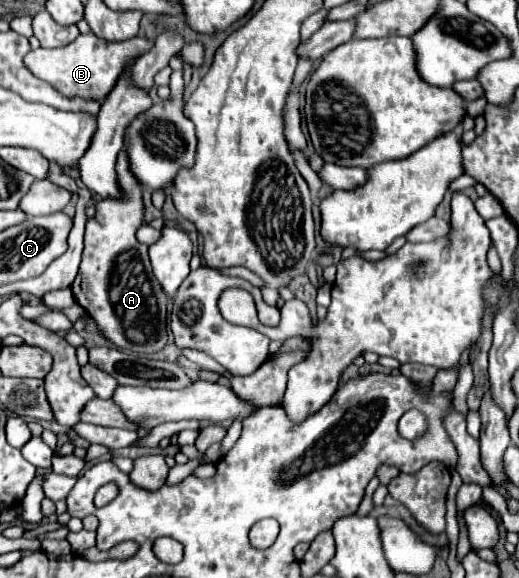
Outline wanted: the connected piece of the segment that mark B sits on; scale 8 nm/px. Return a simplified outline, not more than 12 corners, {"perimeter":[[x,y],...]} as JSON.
{"perimeter":[[79,34],[31,50],[25,66],[65,96],[103,100],[147,38]]}

